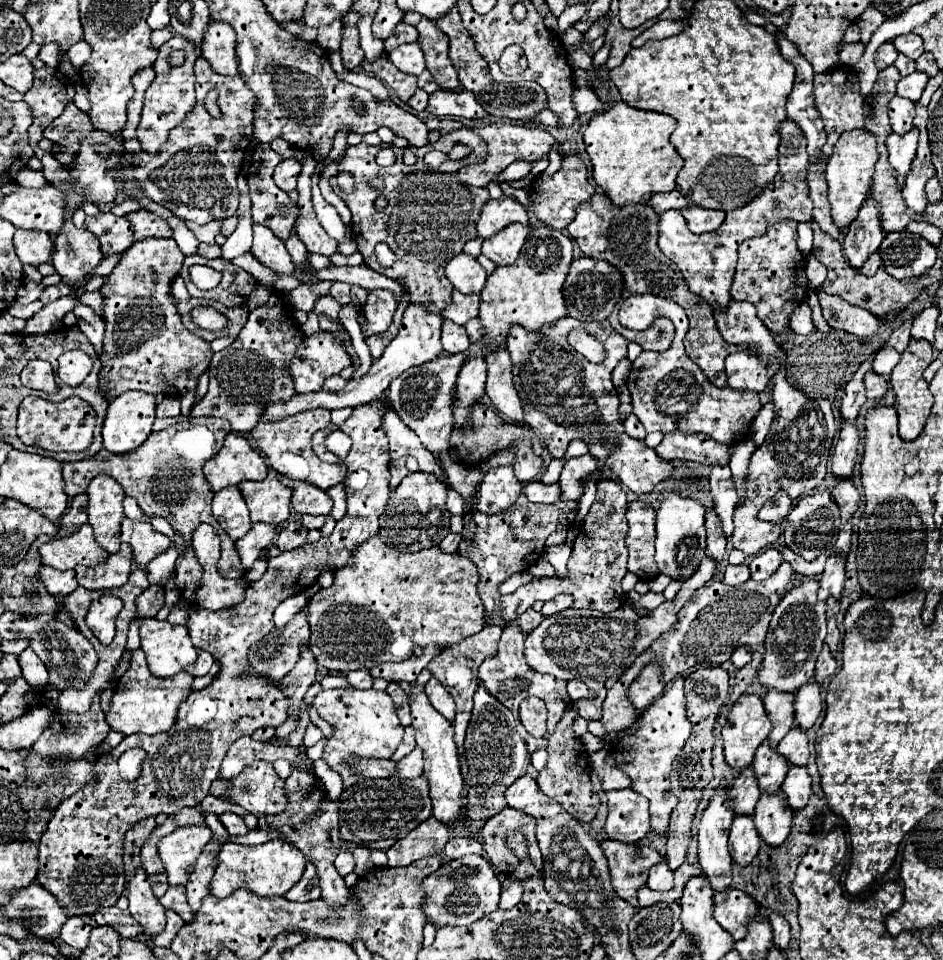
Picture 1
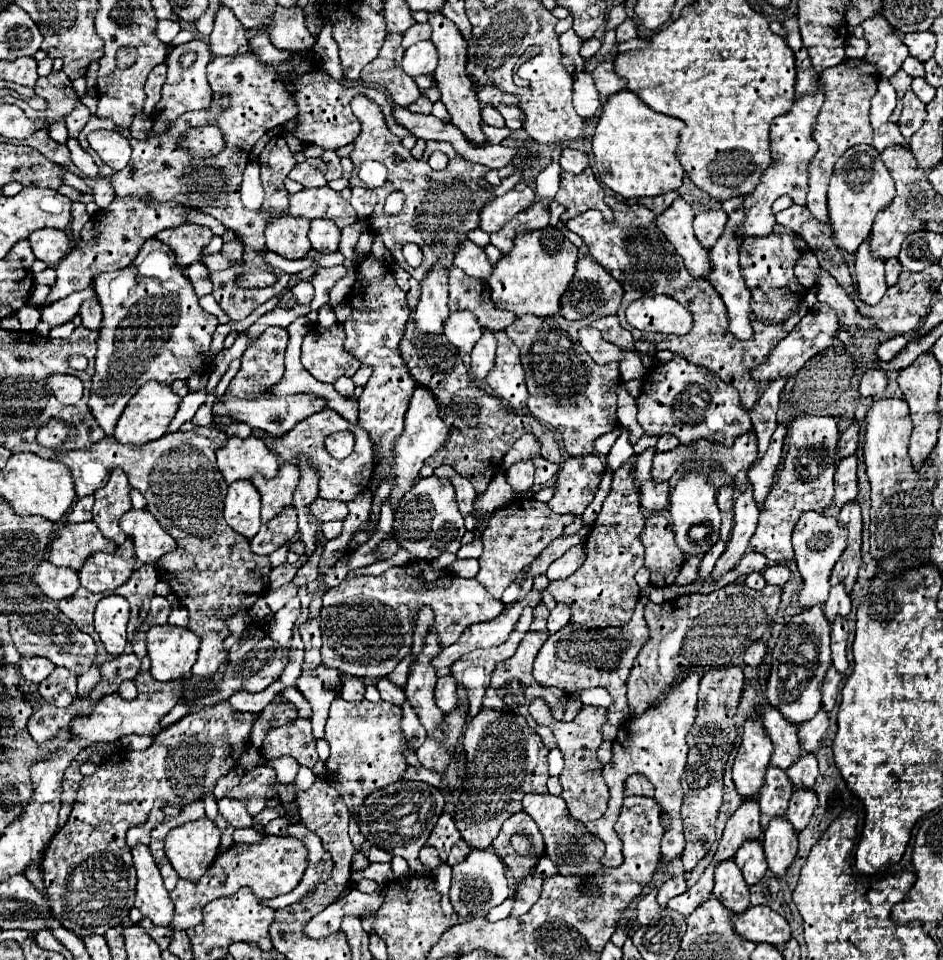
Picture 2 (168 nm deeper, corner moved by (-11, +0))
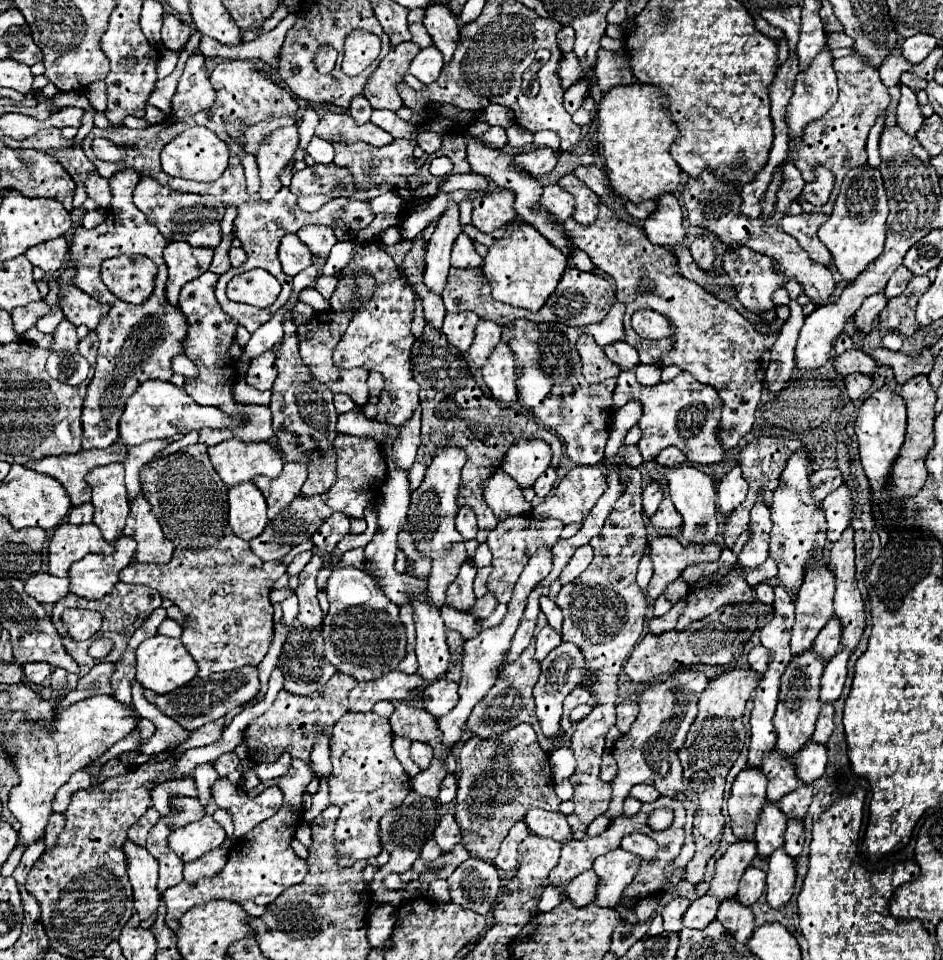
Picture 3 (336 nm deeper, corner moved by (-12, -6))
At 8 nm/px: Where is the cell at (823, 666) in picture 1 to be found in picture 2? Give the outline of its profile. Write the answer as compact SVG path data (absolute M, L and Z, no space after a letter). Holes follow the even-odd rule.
M833 666L827 670L825 674L825 682L823 682L823 708L829 712L835 706L837 694L839 694L839 684L843 680L843 674L837 672Z

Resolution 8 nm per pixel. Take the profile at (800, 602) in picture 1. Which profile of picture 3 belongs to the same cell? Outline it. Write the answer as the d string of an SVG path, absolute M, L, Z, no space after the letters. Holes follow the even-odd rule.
M808 650L802 656L794 658L782 676L780 702L778 702L778 708L774 714L774 728L778 734L778 742L776 742L774 750L782 752L786 758L792 758L796 752L800 752L800 748L804 748L804 744L812 738L814 724L816 724L820 708L822 708L822 704L818 700L822 674L824 674L824 664L816 658L816 654L812 650Z

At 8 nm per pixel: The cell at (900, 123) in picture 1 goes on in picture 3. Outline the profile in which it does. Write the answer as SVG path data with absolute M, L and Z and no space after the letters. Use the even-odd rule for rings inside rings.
M900 86L902 90L902 96L900 96L900 102L898 102L898 108L896 108L896 120L898 120L898 126L914 136L918 132L918 128L922 126L924 122L924 116L918 108L918 100L916 100L916 94L908 88L908 86Z

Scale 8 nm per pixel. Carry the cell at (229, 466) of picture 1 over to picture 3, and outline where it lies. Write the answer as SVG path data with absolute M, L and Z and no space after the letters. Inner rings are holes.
M230 438L208 448L208 456L226 486L248 482L256 474L276 478L284 466L282 456L270 442L244 444L244 440Z

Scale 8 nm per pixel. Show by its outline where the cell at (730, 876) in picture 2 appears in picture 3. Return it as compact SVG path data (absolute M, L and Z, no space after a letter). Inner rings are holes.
M730 898L730 900L724 900L720 904L720 910L718 910L718 922L726 928L726 932L730 936L734 936L738 942L746 944L748 936L752 936L754 932L754 916L752 916L752 910L738 904L736 898Z

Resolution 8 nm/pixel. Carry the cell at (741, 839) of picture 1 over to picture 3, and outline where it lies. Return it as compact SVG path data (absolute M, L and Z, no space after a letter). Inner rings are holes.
M750 866L740 880L740 888L738 888L736 898L740 904L750 908L764 894L764 888L766 888L766 874L760 868Z

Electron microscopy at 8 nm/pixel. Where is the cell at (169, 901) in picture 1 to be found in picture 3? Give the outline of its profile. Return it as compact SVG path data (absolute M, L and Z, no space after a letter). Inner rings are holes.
M294 758L294 762L290 764L290 770L288 770L284 776L274 778L274 780L268 780L268 782L260 782L254 790L248 792L248 796L258 796L258 794L264 792L268 786L278 786L278 788L284 792L284 804L282 804L282 808L278 810L278 816L272 816L272 818L264 820L264 822L262 822L260 826L256 826L252 832L248 832L246 836L242 836L242 838L246 838L246 840L240 840L240 842L236 842L236 844L232 846L232 850L228 852L228 862L226 862L226 866L224 866L214 878L202 878L202 880L198 880L196 884L180 882L180 884L168 888L168 890L162 894L162 900L166 902L166 908L168 908L168 912L166 912L166 924L168 924L168 928L176 930L176 928L178 928L178 920L180 920L182 914L188 912L192 906L206 904L206 902L210 902L210 900L230 900L230 902L252 900L252 902L256 902L256 904L266 906L266 904L270 904L278 894L282 894L286 888L290 888L290 886L294 886L294 884L300 884L300 880L304 880L304 876L306 876L306 872L308 872L308 870L306 870L306 860L302 860L302 858L298 858L298 856L294 854L290 842L292 842L294 832L296 832L296 828L298 828L298 824L300 824L300 816L304 814L302 794L304 794L304 790L306 790L308 784L310 784L312 778L314 778L314 774L312 774L312 770L308 768L308 764L306 764L304 760L296 760L296 758Z

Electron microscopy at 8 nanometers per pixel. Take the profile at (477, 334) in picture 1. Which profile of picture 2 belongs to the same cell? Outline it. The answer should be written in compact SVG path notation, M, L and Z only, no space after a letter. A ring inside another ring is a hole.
M493 332L497 338L497 358L495 368L487 374L487 384L493 392L507 400L513 408L527 406L527 386L525 372L519 358L519 348L507 338L505 332Z

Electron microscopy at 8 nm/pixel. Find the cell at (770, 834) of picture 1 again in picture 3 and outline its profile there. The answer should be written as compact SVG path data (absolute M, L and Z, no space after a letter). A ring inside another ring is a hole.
M778 848L768 858L768 878L766 878L766 900L774 910L784 908L794 894L794 860L788 858L784 848Z

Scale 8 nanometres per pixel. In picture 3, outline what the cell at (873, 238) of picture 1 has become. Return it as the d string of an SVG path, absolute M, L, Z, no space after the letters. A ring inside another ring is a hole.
M882 292L874 294L874 296L868 296L868 300L864 300L864 304L856 310L856 316L854 316L854 328L858 332L872 332L872 324L874 320L878 318L878 314L882 312L882 308L886 306L886 298Z

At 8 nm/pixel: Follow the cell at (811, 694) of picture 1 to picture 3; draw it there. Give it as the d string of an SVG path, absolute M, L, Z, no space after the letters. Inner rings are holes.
M808 742L796 756L794 756L794 766L796 766L796 776L804 784L812 784L818 778L824 776L826 770L826 746L812 744Z

